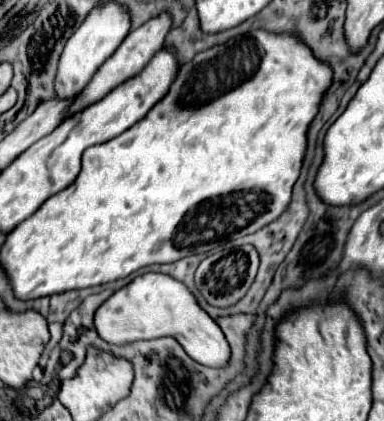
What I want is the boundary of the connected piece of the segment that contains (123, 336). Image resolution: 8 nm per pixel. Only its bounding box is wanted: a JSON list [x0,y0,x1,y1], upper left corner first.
[94,272,230,366]

